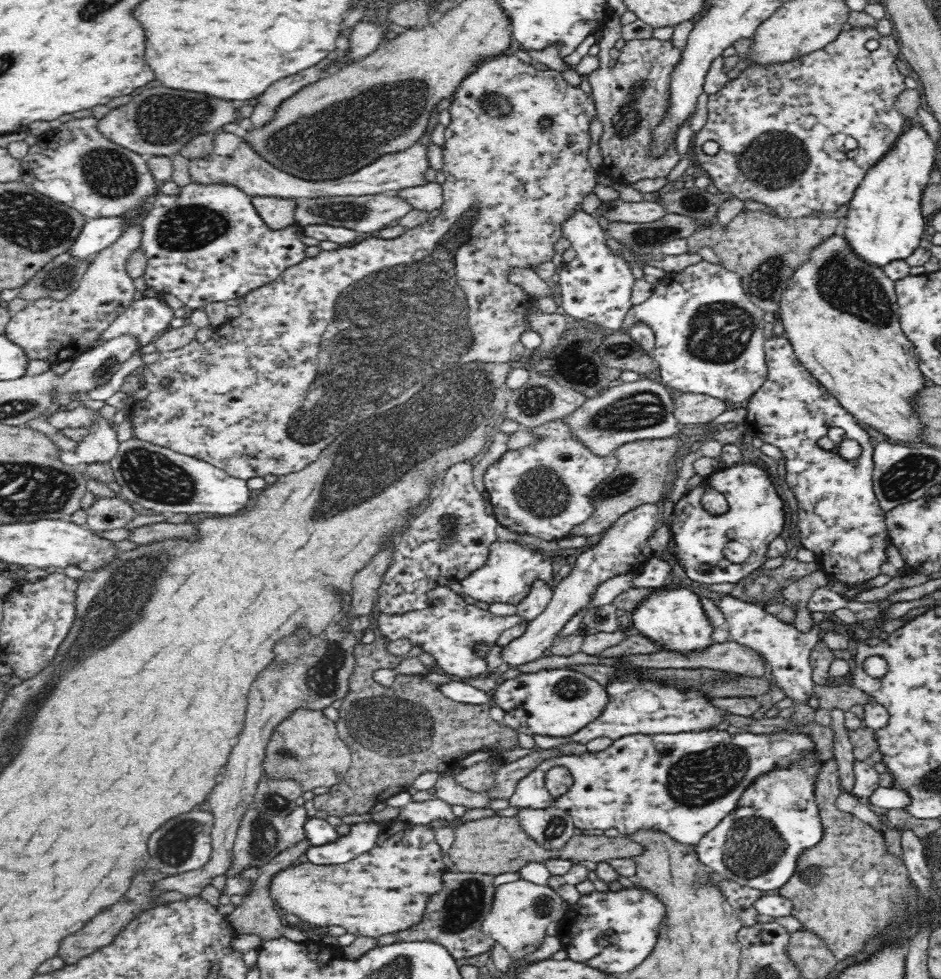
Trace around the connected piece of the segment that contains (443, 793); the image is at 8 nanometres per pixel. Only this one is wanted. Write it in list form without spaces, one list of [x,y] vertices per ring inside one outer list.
[[[446,769],[446,776],[437,780],[435,784],[436,790],[434,794],[437,799],[444,800],[448,804],[459,804],[471,808],[487,808],[490,797],[486,797],[484,793],[468,790],[455,781],[454,772]]]

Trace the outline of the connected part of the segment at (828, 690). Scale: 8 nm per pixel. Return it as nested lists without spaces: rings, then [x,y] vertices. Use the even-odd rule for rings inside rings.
[[[850,684],[839,686],[815,685],[813,697],[818,698],[819,706],[825,712],[831,712],[833,709],[840,709],[846,713],[852,706],[864,706],[876,702],[876,699],[874,699],[872,695]]]

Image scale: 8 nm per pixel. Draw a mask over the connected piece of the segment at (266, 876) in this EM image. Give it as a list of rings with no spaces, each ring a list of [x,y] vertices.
[[[307,838],[300,840],[294,846],[271,858],[268,864],[261,866],[258,878],[254,882],[252,889],[243,897],[240,906],[236,907],[231,914],[225,916],[239,934],[258,934],[263,940],[282,937],[284,921],[279,916],[280,911],[277,910],[276,912],[276,910],[272,909],[276,902],[271,895],[271,882],[281,870],[298,864],[298,858],[312,846],[313,844]]]

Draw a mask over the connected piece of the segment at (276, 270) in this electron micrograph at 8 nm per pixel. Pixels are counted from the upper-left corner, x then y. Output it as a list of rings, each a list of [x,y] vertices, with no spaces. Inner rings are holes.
[[[190,182],[180,188],[176,195],[168,196],[163,193],[158,193],[140,217],[142,233],[141,246],[147,258],[146,270],[141,278],[144,279],[147,287],[151,287],[162,294],[173,294],[186,307],[190,308],[190,310],[200,310],[207,303],[211,302],[224,302],[225,300],[238,298],[238,296],[245,297],[249,292],[277,280],[287,269],[297,266],[307,257],[305,252],[308,250],[308,247],[306,247],[304,242],[300,242],[300,238],[304,236],[304,232],[302,232],[304,226],[294,225],[283,226],[279,230],[270,229],[270,226],[266,225],[264,219],[258,215],[252,197],[248,196],[248,194],[233,184],[198,184],[196,182]]]

